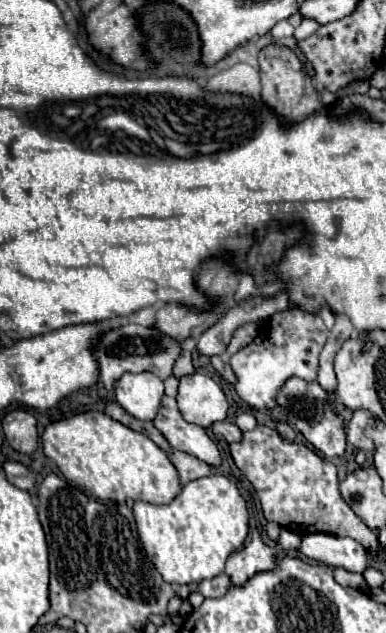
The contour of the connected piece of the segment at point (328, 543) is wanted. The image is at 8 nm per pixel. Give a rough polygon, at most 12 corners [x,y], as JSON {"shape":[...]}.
{"shape":[[308,534],[300,552],[348,572],[370,566],[368,552],[352,538]]}

